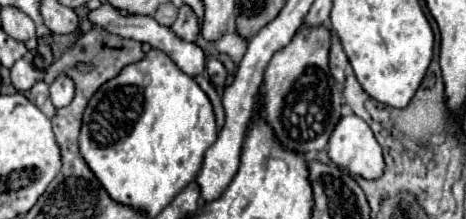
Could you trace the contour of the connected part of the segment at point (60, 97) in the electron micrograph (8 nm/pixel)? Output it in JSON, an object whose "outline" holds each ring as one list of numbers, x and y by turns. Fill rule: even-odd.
{"outline":[[60,75,52,85,50,85,50,99,56,109,62,109,72,103,74,99,74,83,70,77]]}

